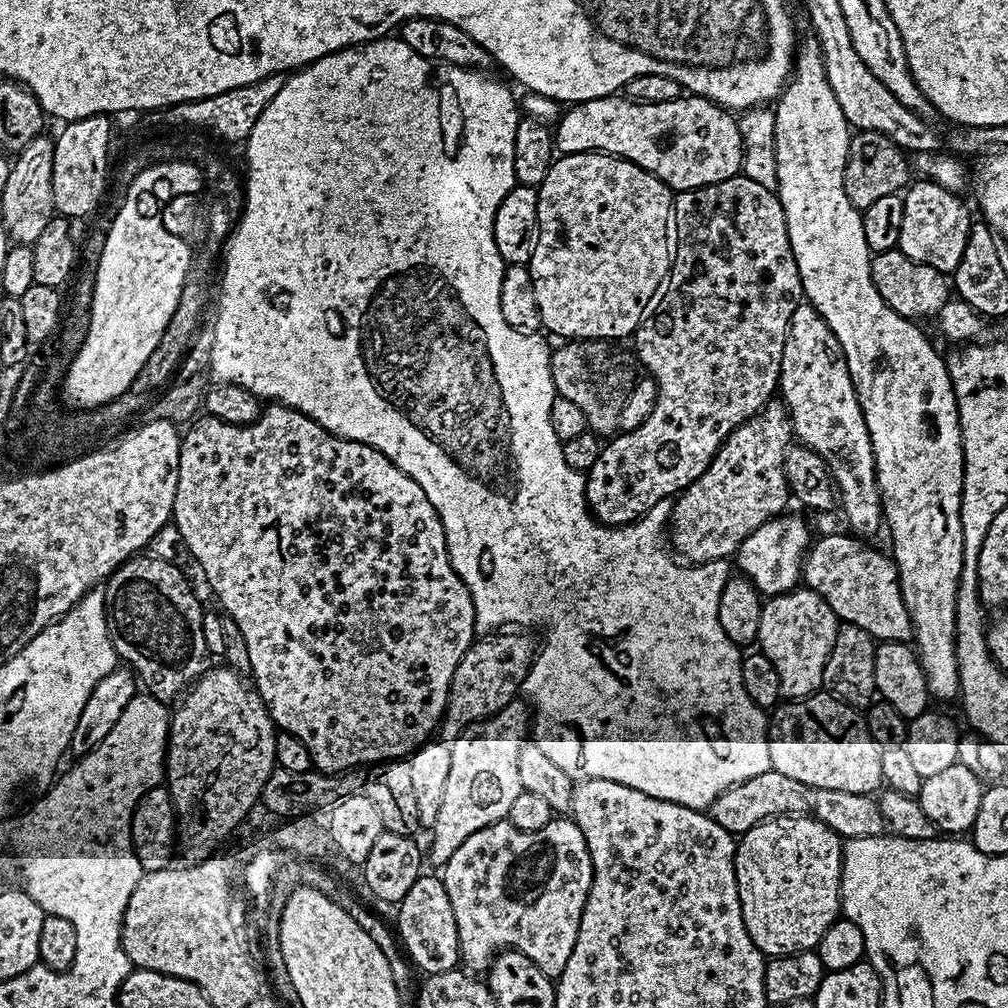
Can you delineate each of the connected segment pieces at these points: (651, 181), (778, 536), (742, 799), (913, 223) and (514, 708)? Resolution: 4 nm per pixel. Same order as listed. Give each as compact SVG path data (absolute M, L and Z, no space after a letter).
M569 152L553 159L543 182L538 187L538 230L534 254L528 261L528 273L534 282L534 298L538 298L540 323L556 336L573 340L610 340L620 342L623 336L631 337L646 309L661 291L662 281L670 267L670 221L674 216L674 192L657 176L642 170L634 162L606 152Z
M777 514L758 526L737 546L734 553L734 564L736 560L740 567L737 569L765 597L791 592L802 580L804 558L810 544L808 524L800 516L788 515Z
M770 770L766 774L758 774L746 782L736 784L733 788L727 788L712 804L710 815L726 831L743 834L764 820L772 820L776 816L804 814L809 808L810 789L805 784L794 778L786 778L786 774Z
M920 178L917 181L903 193L898 251L906 254L906 258L914 258L914 262L934 266L934 270L939 272L955 273L958 262L962 262L962 250L966 250L966 238L973 226L973 217L968 217L968 208L957 193L938 186L932 180Z
M517 698L487 720L471 724L451 741L450 779L446 782L438 818L430 825L431 831L436 831L432 836L432 860L436 866L447 862L470 834L507 817L514 798L525 791L519 777L519 755L529 736L530 708Z

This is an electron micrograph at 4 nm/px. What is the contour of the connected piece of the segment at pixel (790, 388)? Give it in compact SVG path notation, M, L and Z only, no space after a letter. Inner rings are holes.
M802 302L794 310L788 327L786 346L782 350L782 366L778 385L782 403L788 410L792 420L795 439L801 445L814 450L828 467L832 483L838 493L838 504L844 507L844 516L853 533L860 538L872 538L876 531L881 531L884 518L884 507L880 505L880 487L876 481L876 463L874 450L870 442L870 434L866 430L866 418L862 414L862 406L858 402L858 394L854 390L854 382L850 378L850 370L846 366L846 358L838 338L826 326L816 309L807 302Z

